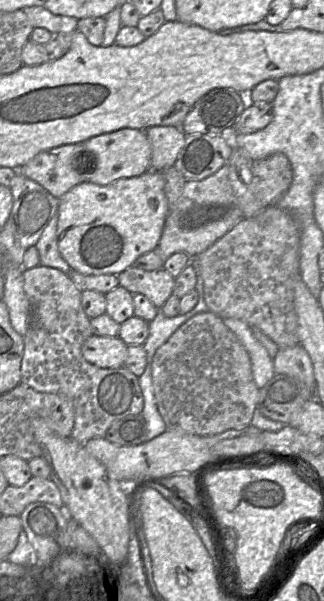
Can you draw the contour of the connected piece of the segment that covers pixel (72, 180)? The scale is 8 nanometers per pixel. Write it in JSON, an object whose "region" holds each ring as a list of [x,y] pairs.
{"region":[[[82,143],[65,144],[56,148],[45,150],[36,154],[25,165],[18,169],[18,172],[25,177],[35,181],[46,189],[56,198],[62,197],[68,190],[82,182],[88,181],[88,175],[82,175],[77,171],[77,157],[83,153],[90,156],[91,153],[85,152]]]}

